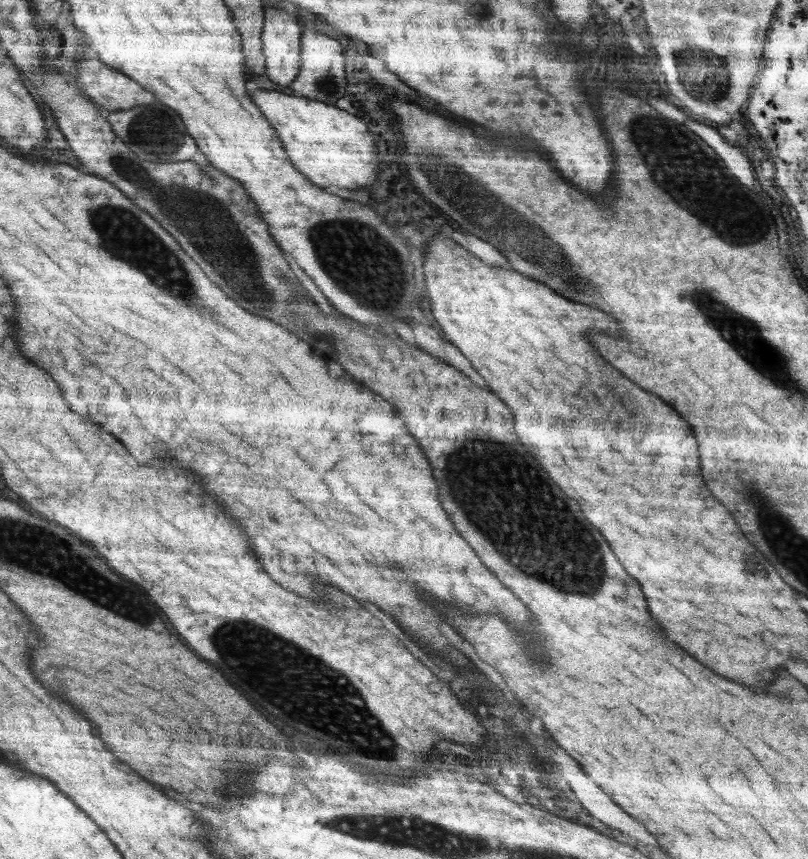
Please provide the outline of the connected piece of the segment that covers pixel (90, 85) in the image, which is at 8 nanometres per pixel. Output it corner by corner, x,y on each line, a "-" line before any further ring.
96,58
78,62
77,71
78,80
83,84
83,92
105,114
108,110
130,110
140,104
154,102
152,92
148,92
139,81
108,68

